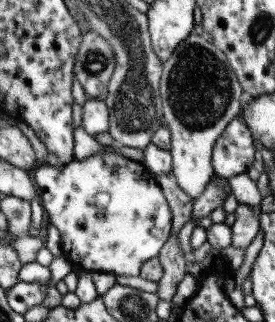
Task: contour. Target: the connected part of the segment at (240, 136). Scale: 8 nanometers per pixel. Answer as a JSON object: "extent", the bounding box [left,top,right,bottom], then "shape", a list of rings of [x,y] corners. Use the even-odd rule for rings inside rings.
{"extent":[211,115,255,178],"shape":[[[238,115],[217,135],[211,149],[211,166],[214,175],[229,178],[246,173],[254,159],[255,142],[243,118]]]}

